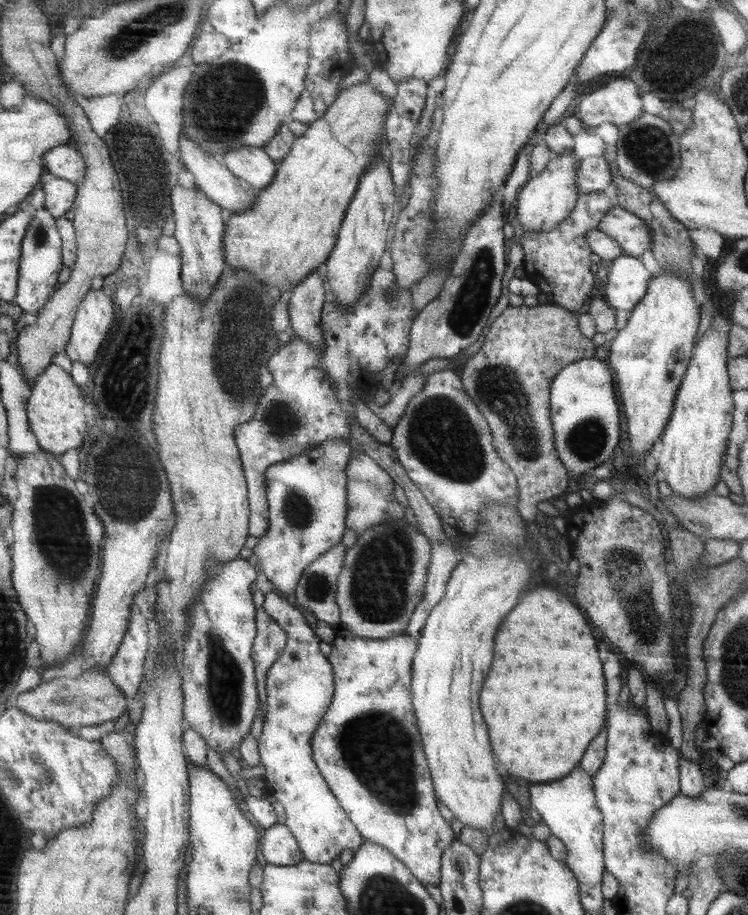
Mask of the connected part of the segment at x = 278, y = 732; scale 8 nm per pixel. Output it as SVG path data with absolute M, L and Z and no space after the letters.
M271 590L265 598L265 612L269 612L289 634L285 654L269 670L267 716L259 738L263 766L267 770L265 784L273 790L273 798L285 808L285 824L299 842L305 860L331 866L345 848L359 852L367 842L345 812L343 804L339 804L337 794L315 760L313 736L319 732L321 720L335 700L337 674L333 662L321 652L321 638L307 624L307 618L303 616L303 610L295 606L295 600L281 598L281 592L277 590Z

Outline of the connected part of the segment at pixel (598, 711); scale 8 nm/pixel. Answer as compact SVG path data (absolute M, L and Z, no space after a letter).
M535 588L517 604L517 610L509 614L497 634L497 658L485 682L481 706L489 722L495 754L511 774L531 784L547 784L569 778L577 770L587 754L585 750L609 726L609 706L599 640L585 612L569 596L551 588Z

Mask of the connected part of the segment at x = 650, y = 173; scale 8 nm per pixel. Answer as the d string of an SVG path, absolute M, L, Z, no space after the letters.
M643 112L637 122L621 126L617 148L619 148L617 160L619 160L621 174L649 190L653 190L653 186L657 182L665 182L665 180L677 176L677 170L681 168L679 134L673 132L669 122L661 120L659 116L647 114L647 112Z

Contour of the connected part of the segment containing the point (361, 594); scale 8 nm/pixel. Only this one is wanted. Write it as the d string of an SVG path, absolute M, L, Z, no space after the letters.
M405 518L383 522L361 534L357 544L347 552L347 564L339 576L337 604L343 616L341 628L375 640L407 636L417 606L425 602L431 562L431 538Z

